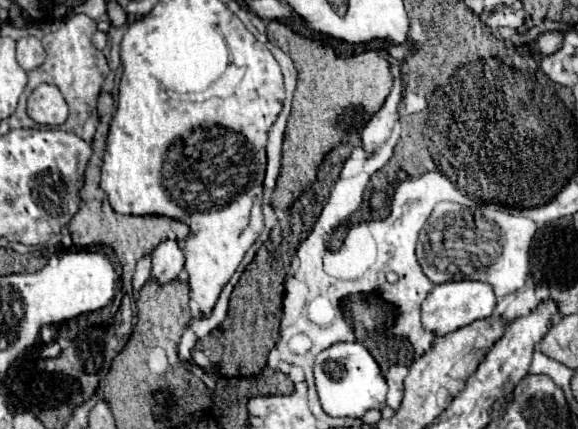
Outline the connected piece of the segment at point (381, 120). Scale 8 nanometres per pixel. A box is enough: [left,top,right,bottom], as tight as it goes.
[361,55,403,157]

